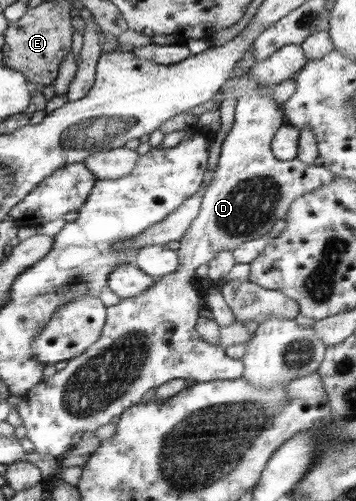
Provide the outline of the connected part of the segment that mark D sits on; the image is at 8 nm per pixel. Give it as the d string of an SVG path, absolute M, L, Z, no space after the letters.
M289 44L278 49L269 58L258 61L248 71L250 79L256 81L258 88L242 95L236 103L234 120L231 129L220 147L218 164L212 183L206 189L201 204L201 211L189 227L185 236L179 241L180 249L178 269L169 276L149 287L141 296L121 300L118 305L110 307L108 320L100 339L87 348L81 355L67 361L67 367L36 385L18 403L18 414L23 419L23 427L27 429L27 438L35 446L35 454L46 454L58 460L64 459L73 447L71 437L79 431L93 431L111 423L127 408L141 403L141 397L163 383L171 380L188 380L207 383L213 380L237 380L243 377L246 367L239 358L232 358L221 345L211 345L203 337L197 335L199 305L197 293L193 289L195 273L204 264L218 257L223 250L233 252L239 245L257 239L275 226L278 219L283 219L290 205L298 197L311 193L324 185L329 185L336 175L325 166L307 164L297 159L279 161L274 156L273 141L278 129L286 123L281 103L268 92L274 85L287 79L295 79L296 75L308 63L301 45Z

